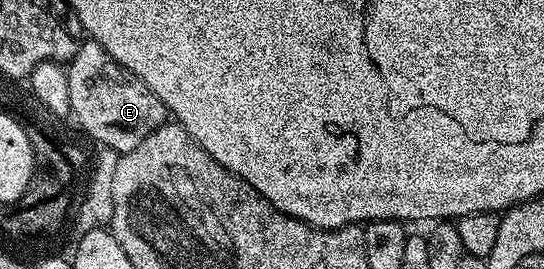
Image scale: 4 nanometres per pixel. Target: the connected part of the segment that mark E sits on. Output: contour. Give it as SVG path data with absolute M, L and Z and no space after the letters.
M86 40L76 56L71 58L66 71L70 113L87 130L98 146L116 150L119 155L132 152L144 136L160 128L168 120L168 111L156 95L132 72L128 72L100 43Z

